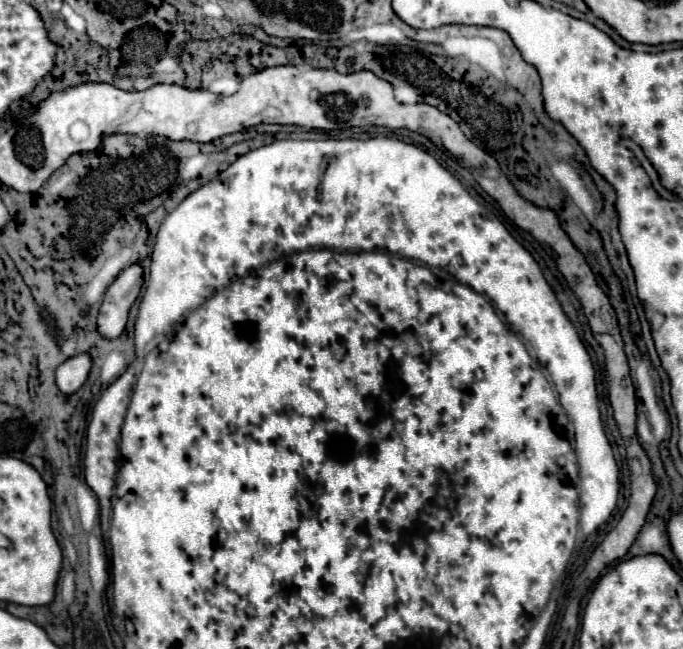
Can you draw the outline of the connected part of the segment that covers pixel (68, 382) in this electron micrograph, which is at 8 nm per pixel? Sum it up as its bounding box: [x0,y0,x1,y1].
[55,352,93,394]

